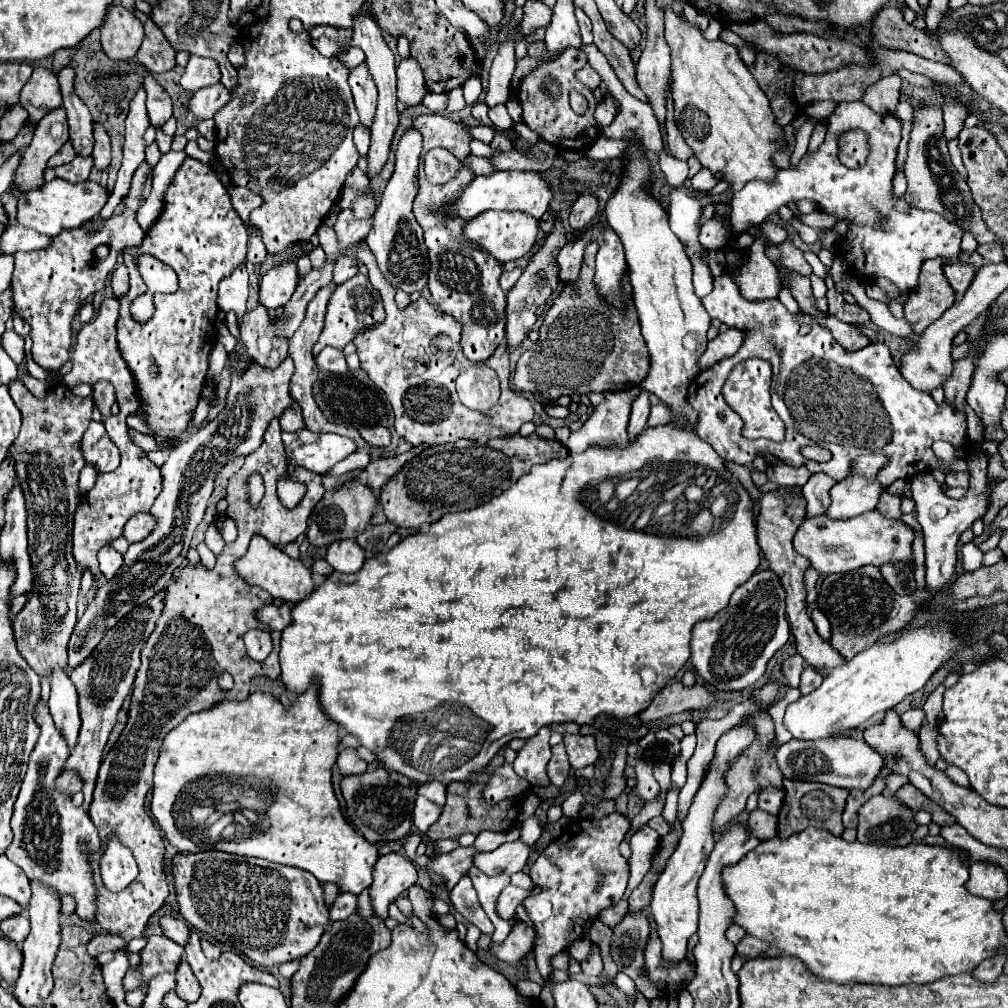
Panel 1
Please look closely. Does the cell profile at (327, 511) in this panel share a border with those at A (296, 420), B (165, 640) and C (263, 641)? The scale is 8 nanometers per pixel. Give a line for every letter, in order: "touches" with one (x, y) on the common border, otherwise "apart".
A: apart
B: touches (311, 512)
C: apart

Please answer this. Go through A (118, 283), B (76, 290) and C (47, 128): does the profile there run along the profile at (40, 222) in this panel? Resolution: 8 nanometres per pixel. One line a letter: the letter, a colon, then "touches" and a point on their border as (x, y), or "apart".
A: apart
B: touches (74, 227)
C: touches (31, 190)

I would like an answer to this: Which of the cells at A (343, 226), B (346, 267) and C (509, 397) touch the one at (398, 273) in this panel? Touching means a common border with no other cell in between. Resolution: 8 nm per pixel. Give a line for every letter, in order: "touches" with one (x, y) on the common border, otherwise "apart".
A: touches (370, 229)
B: apart
C: touches (377, 265)

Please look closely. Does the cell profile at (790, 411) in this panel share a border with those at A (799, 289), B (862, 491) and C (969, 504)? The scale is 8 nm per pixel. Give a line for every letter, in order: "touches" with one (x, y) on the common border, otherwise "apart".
A: touches (808, 313)
B: touches (878, 471)
C: touches (919, 473)

